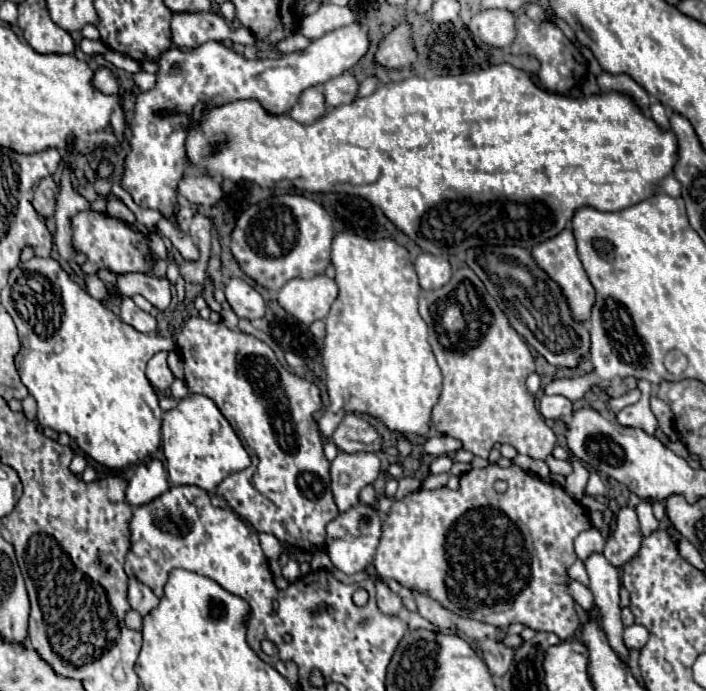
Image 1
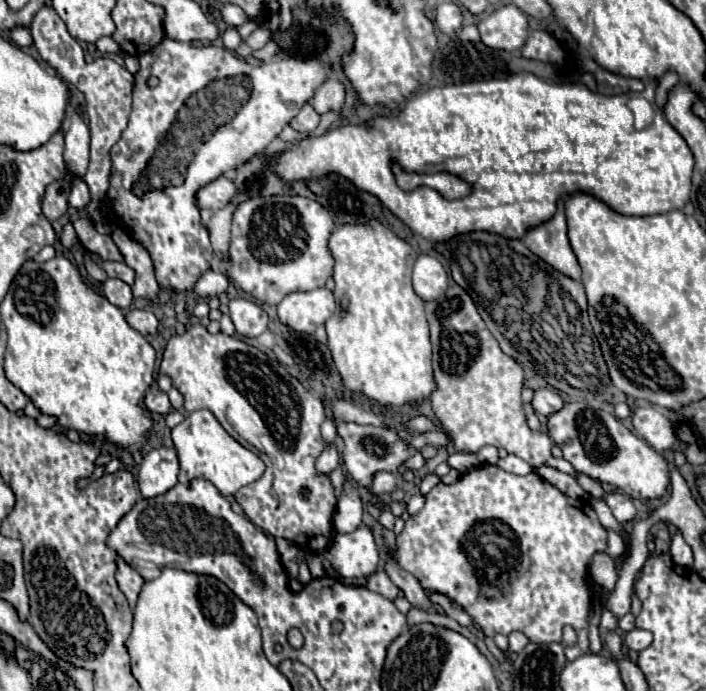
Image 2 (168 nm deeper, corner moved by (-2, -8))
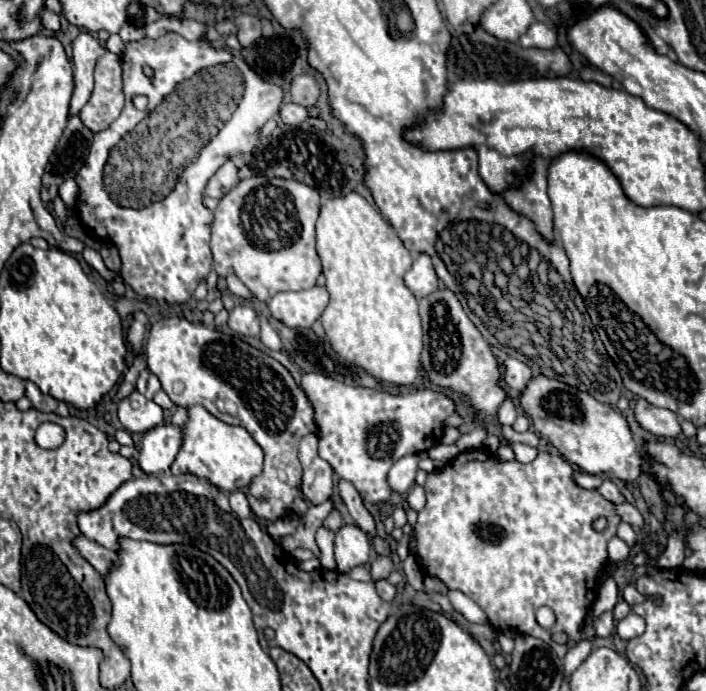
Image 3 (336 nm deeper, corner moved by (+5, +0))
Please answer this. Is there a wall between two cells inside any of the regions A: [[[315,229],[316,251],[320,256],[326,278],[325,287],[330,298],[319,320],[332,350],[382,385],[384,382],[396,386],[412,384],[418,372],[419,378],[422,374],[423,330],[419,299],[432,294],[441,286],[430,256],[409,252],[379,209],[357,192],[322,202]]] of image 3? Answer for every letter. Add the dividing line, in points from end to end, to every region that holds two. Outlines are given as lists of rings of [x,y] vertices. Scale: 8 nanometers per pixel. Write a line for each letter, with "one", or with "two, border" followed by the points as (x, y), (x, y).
A: two, border (414, 254), (410, 267), (402, 275), (402, 279), (418, 299)

